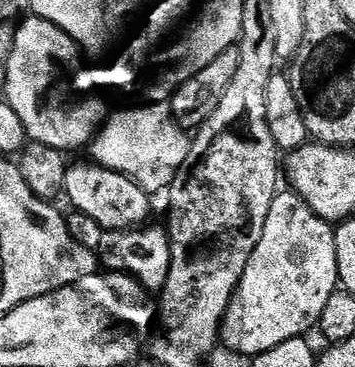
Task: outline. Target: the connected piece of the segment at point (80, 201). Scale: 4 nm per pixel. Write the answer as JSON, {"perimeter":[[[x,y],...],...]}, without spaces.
{"perimeter":[[[83,160],[69,165],[66,172],[64,194],[72,201],[72,206],[80,214],[85,214],[92,222],[97,222],[101,231],[135,230],[147,223],[150,196],[134,180],[114,172],[105,166],[97,166]]]}

